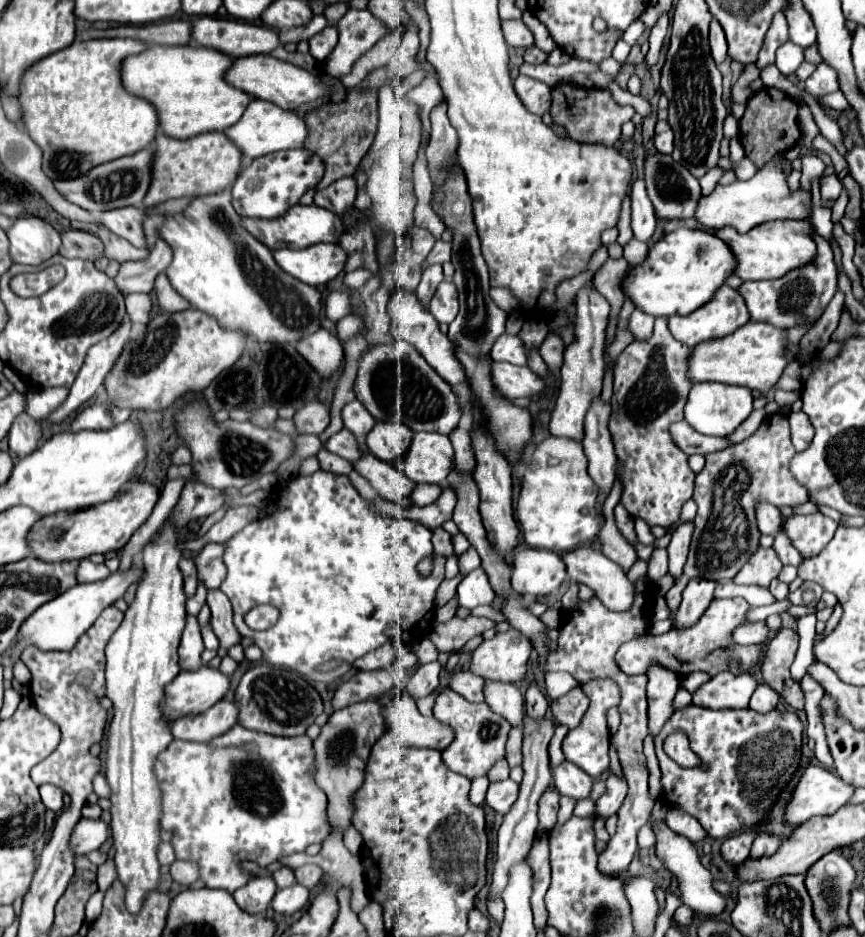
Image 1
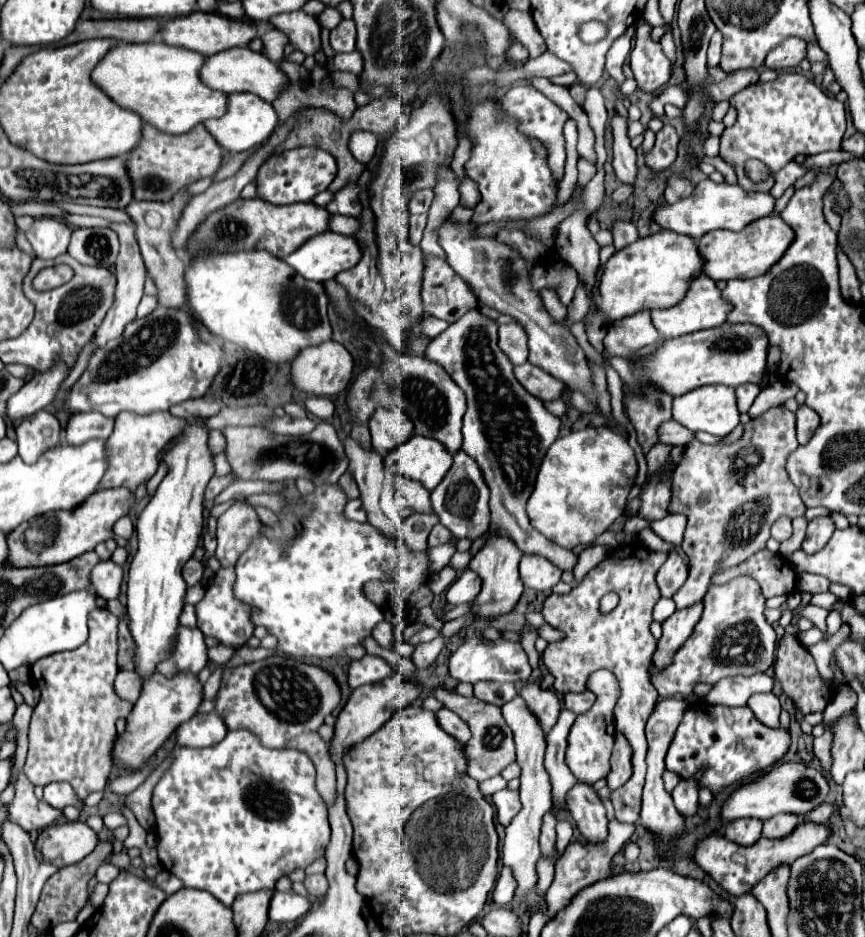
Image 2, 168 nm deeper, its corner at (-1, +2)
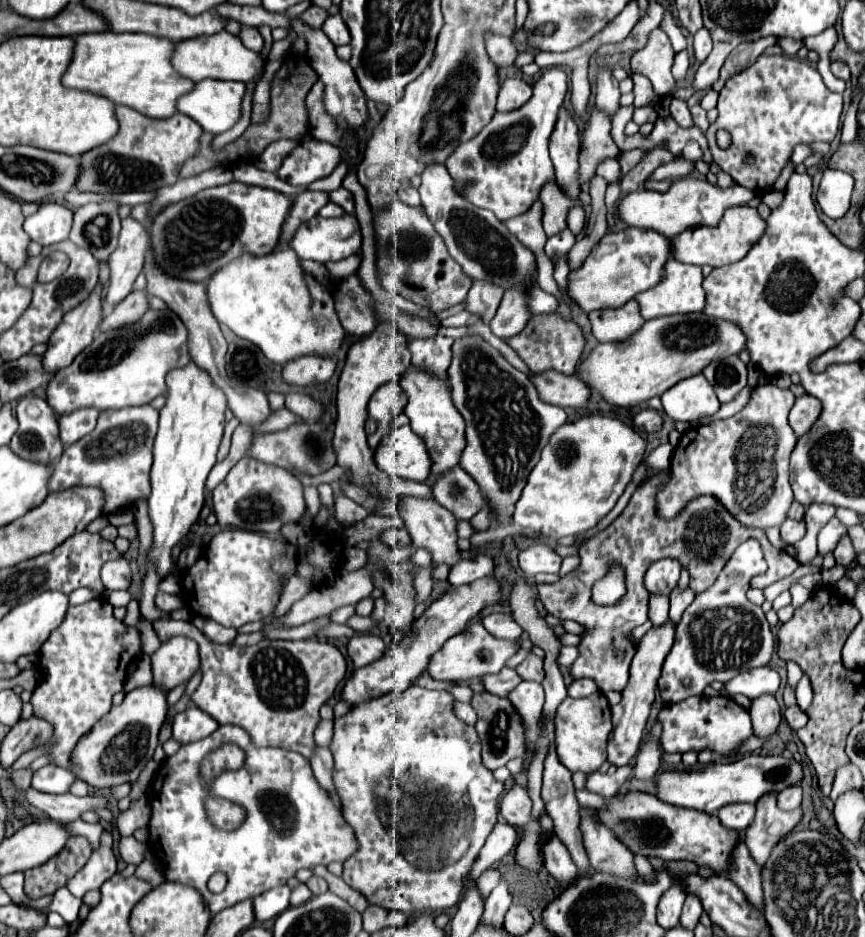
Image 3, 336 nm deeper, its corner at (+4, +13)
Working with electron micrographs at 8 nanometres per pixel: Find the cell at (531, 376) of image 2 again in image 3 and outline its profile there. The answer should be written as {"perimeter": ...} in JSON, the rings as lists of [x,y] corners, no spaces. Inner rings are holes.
{"perimeter":[[[547,371],[541,375],[531,375],[533,385],[539,389],[539,397],[545,403],[557,407],[585,409],[591,399],[591,391],[577,377],[567,377],[557,371]]]}

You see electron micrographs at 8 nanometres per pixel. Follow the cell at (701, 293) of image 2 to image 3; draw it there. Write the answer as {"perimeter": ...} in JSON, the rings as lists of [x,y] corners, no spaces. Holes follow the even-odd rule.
{"perimeter":[[[669,259],[663,271],[665,275],[663,275],[663,281],[659,281],[659,285],[635,295],[635,301],[639,303],[641,315],[645,319],[653,319],[661,315],[675,315],[675,313],[697,313],[705,307],[705,293],[701,287],[701,281],[703,281],[701,267],[685,265],[675,259]]]}

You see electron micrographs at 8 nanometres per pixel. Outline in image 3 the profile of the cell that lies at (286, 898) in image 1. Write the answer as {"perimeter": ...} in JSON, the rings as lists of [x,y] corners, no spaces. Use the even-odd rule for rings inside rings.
{"perimeter":[[[287,885],[275,887],[267,893],[261,893],[259,897],[253,897],[253,909],[255,909],[255,919],[257,921],[269,921],[283,913],[289,907],[289,895],[291,889]]]}

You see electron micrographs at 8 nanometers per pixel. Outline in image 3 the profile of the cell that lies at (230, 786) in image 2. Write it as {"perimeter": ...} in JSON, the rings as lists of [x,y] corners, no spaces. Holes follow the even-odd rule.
{"perimeter":[[[219,725],[219,729],[213,731],[209,737],[181,745],[181,749],[161,765],[157,779],[153,783],[153,795],[151,795],[149,847],[155,853],[155,859],[161,863],[165,879],[173,881],[173,883],[181,883],[181,885],[191,885],[193,889],[197,889],[203,895],[203,899],[207,901],[211,913],[215,915],[239,901],[251,899],[273,887],[285,885],[285,881],[289,877],[295,877],[295,873],[303,867],[329,865],[333,861],[343,863],[343,861],[347,861],[347,857],[351,857],[357,851],[359,843],[357,843],[353,829],[343,819],[341,811],[335,807],[331,797],[327,797],[327,793],[323,793],[323,787],[315,781],[311,765],[303,755],[299,755],[295,751],[287,751],[287,749],[255,747],[251,743],[251,737],[237,725]],[[223,741],[237,743],[247,753],[247,761],[241,771],[221,773],[211,783],[211,789],[215,795],[227,795],[229,801],[235,801],[247,809],[245,823],[237,831],[229,831],[229,833],[219,831],[209,823],[205,809],[203,809],[205,791],[203,791],[203,783],[199,779],[199,765],[201,765],[203,757],[211,749],[219,747]],[[217,871],[227,875],[227,887],[221,893],[211,893],[207,889],[207,879]]]}

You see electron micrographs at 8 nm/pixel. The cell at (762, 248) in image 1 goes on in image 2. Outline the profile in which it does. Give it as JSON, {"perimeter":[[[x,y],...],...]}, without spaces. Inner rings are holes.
{"perimeter":[[[772,214],[768,218],[754,220],[748,224],[742,232],[728,232],[728,230],[714,230],[708,232],[698,240],[700,254],[704,256],[704,274],[712,280],[730,280],[730,278],[756,278],[768,272],[780,256],[788,250],[788,244],[794,240],[792,228],[780,220],[778,214]]]}

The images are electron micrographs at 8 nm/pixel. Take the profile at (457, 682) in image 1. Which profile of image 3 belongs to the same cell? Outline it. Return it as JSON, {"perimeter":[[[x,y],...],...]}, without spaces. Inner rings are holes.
{"perimeter":[[[503,667],[499,673],[487,675],[483,679],[485,679],[485,689],[499,697],[507,697],[507,693],[511,693],[511,689],[515,689],[521,683],[521,677],[517,675],[517,671],[507,669],[507,667]]]}

